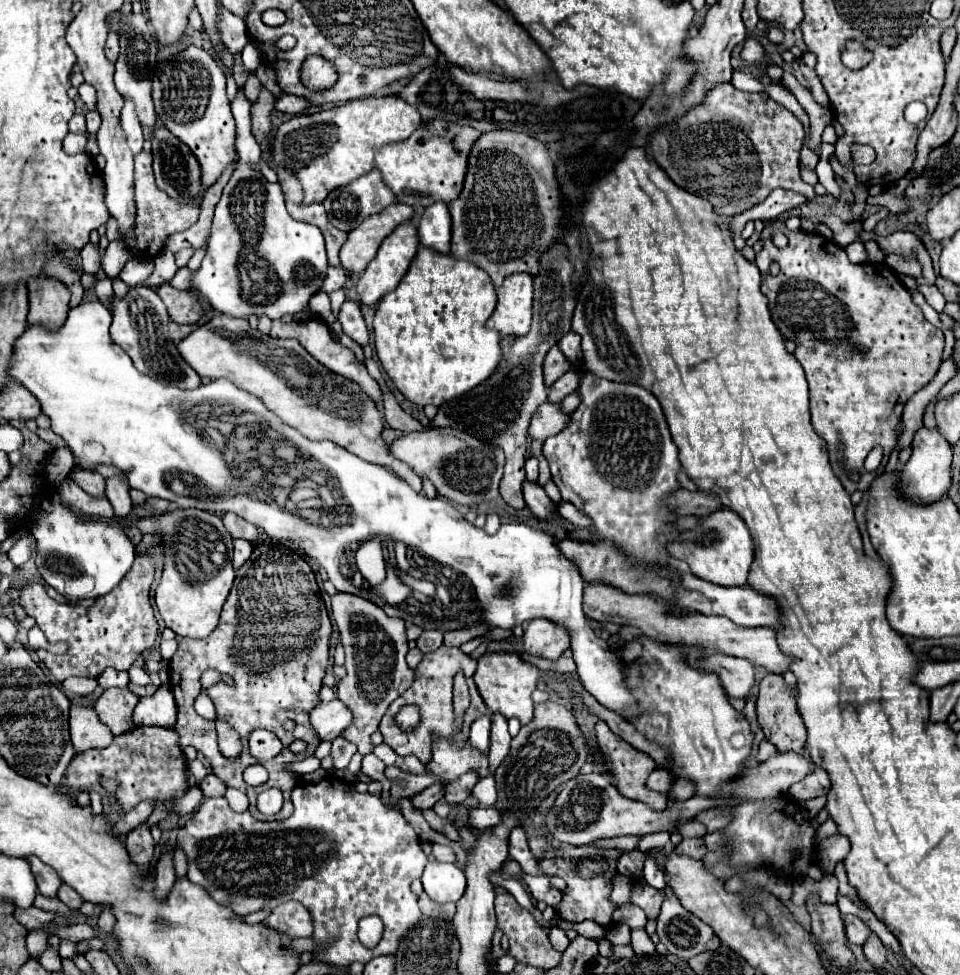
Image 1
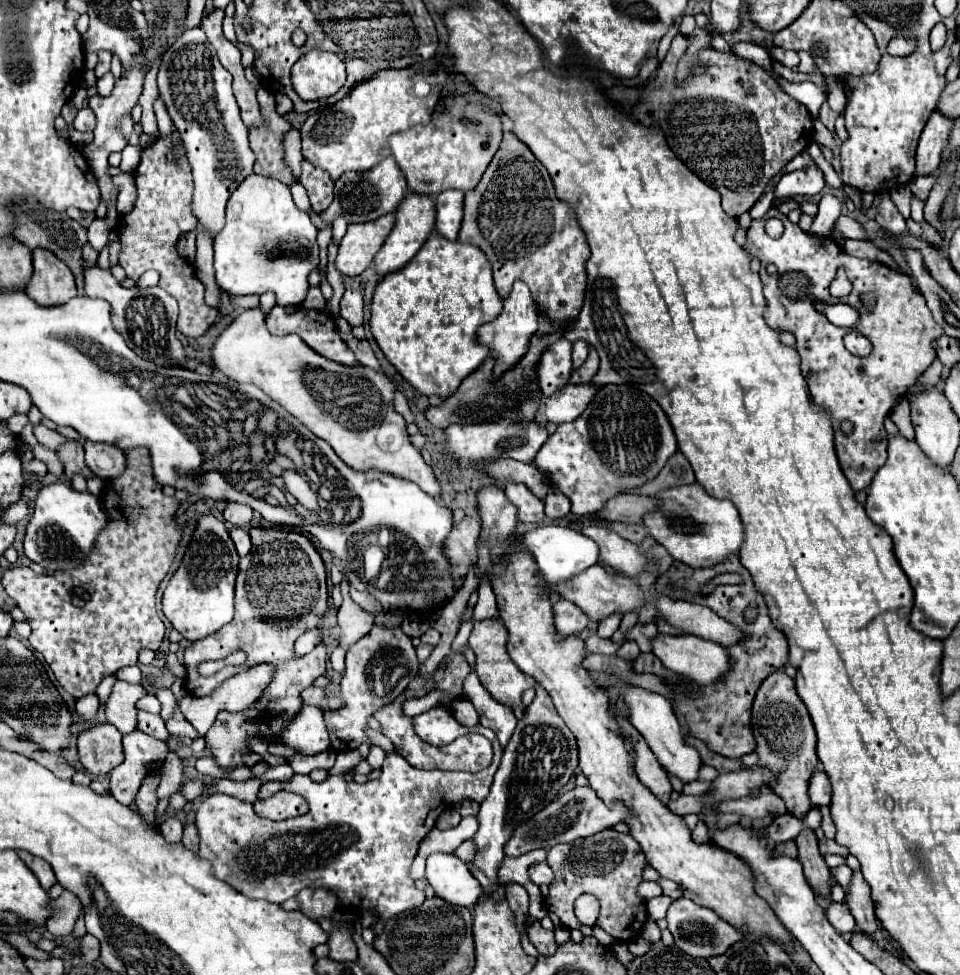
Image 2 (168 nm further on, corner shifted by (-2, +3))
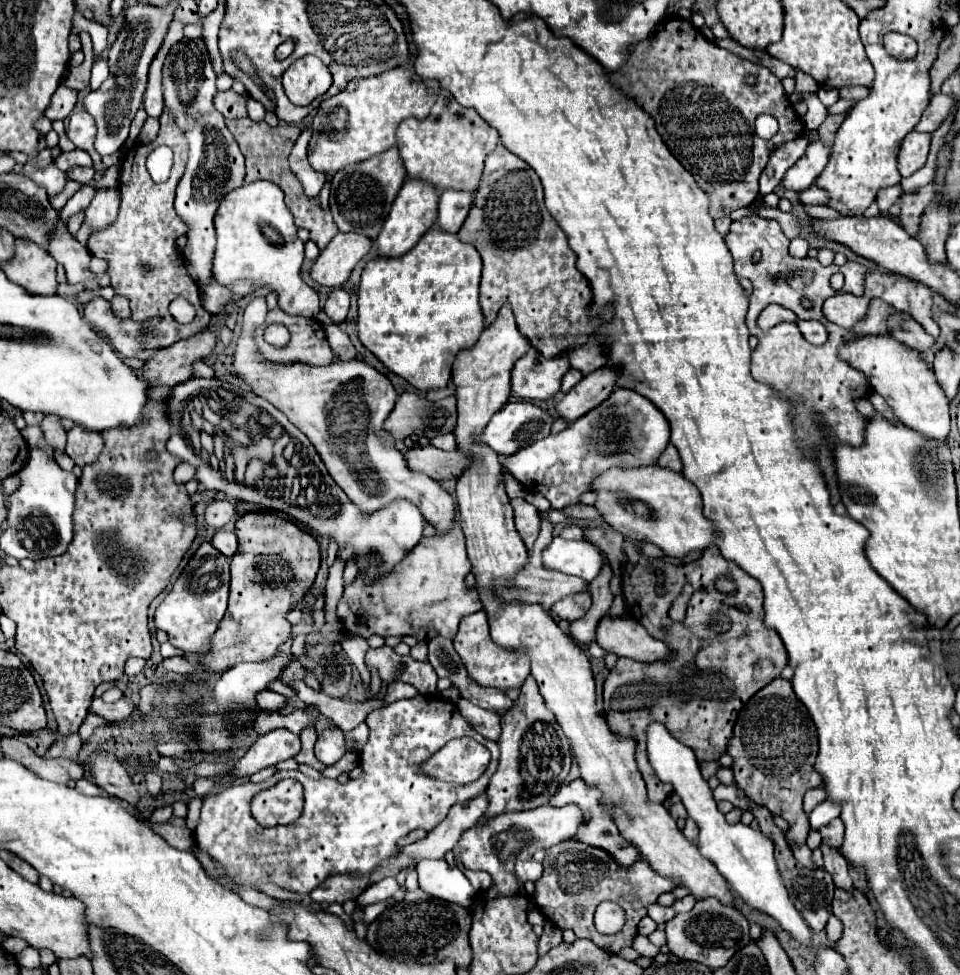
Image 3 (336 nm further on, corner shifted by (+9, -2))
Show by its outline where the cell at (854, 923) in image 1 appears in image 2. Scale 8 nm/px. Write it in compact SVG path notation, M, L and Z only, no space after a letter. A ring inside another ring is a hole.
M829 902L829 906L825 908L825 914L827 914L827 920L831 922L831 926L839 934L851 934L855 930L855 918L851 916L845 902L841 902L841 904Z

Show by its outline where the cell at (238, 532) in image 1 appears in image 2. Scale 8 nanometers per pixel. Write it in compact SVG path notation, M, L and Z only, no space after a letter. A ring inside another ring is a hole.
M229 502L227 508L223 510L223 516L229 524L233 526L241 526L241 528L247 528L249 522L251 522L251 516L253 516L253 510L247 506L247 504L237 504L237 502Z

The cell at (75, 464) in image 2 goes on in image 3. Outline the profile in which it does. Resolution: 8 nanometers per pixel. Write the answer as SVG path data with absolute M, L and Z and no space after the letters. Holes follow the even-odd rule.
M44 417L44 421L40 423L42 431L44 431L44 449L48 455L60 451L64 453L66 449L66 431L62 429L62 423L58 421L58 417Z

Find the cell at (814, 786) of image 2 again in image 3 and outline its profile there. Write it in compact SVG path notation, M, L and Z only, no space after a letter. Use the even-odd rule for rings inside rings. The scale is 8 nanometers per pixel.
M814 787L814 789L808 789L806 795L804 795L804 811L810 813L816 805L820 805L822 801L826 799L826 791L822 787Z

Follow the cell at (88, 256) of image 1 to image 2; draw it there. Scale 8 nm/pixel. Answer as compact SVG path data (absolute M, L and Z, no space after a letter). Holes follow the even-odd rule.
M107 216L105 218L95 218L89 228L87 228L87 234L89 234L89 244L99 252L105 244L107 244L107 236L109 232L113 230L113 224L109 224Z

